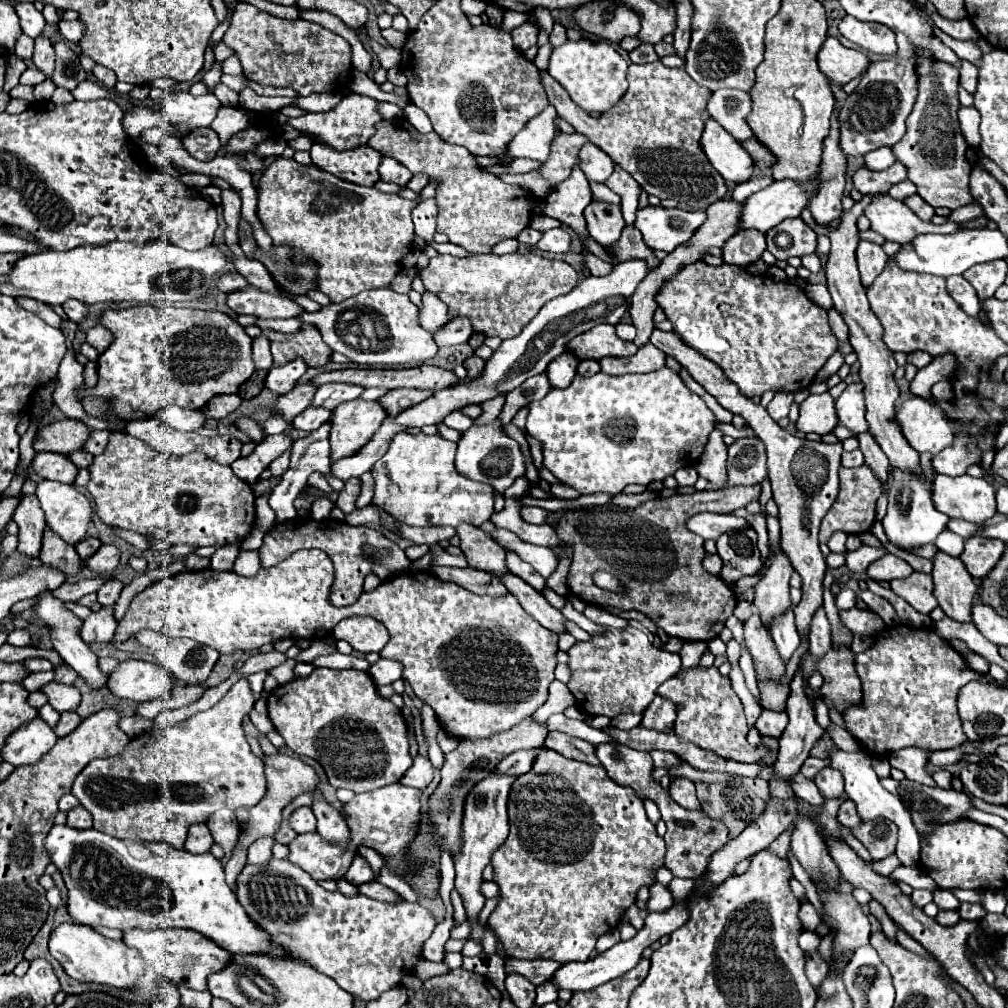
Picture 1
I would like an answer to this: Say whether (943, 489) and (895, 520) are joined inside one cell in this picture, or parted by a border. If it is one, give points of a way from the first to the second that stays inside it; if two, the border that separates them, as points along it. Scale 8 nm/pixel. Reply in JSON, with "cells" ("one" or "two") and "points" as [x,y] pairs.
{"cells":"two","points":[[935,475],[935,479],[931,484],[931,498],[934,502],[934,507],[938,511],[941,511],[943,514],[948,515],[950,519]]}

